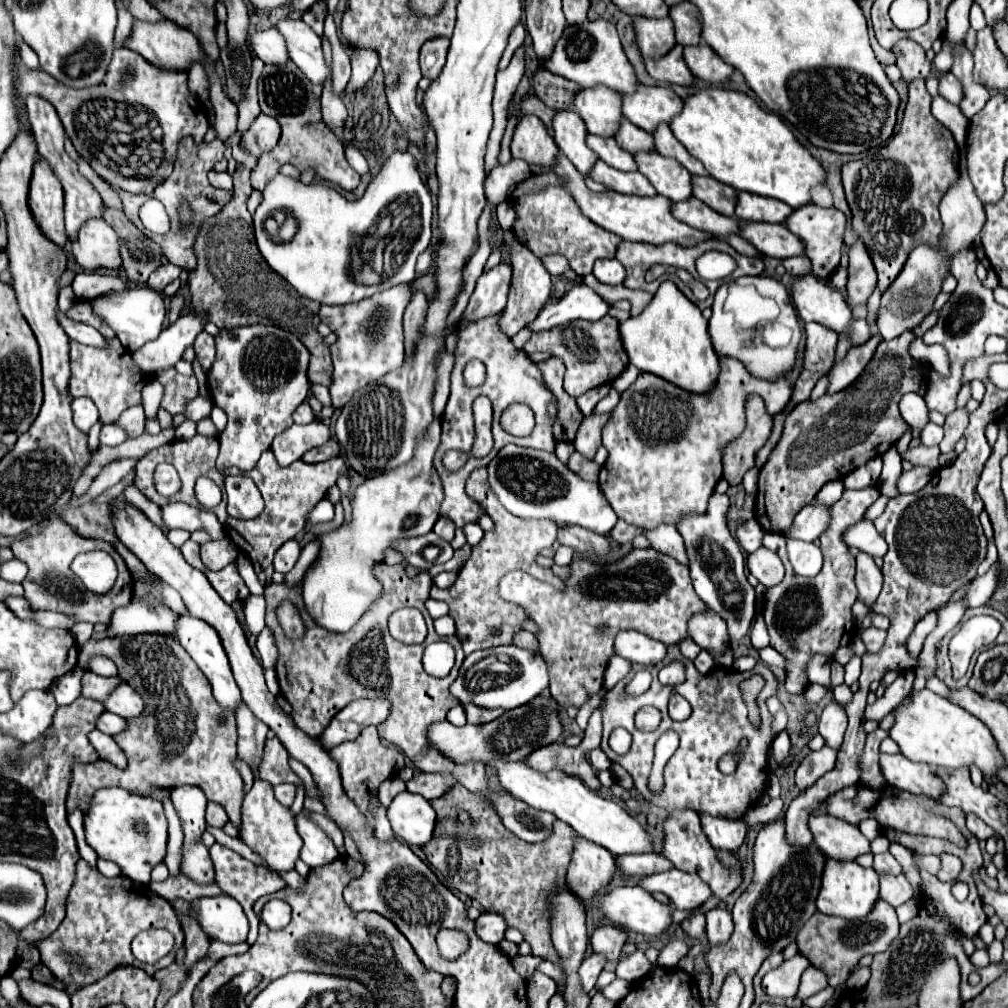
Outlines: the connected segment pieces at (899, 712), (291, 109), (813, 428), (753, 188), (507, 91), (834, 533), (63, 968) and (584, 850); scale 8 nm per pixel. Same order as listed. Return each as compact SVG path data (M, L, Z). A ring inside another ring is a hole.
M928 688L912 692L908 702L894 708L894 724L888 734L900 746L900 754L912 762L926 762L944 768L976 764L984 776L996 776L996 768L1004 764L1004 756L1000 754L988 726L962 706L952 704Z
M292 60L286 64L266 64L258 80L258 98L264 114L274 116L282 126L282 136L278 144L264 152L258 158L256 168L252 170L252 188L264 190L264 186L278 174L280 166L292 164L300 172L314 170L318 178L338 184L344 190L354 190L360 182L358 172L354 172L344 156L344 146L336 134L326 126L320 112L320 94L322 86L314 86L304 78L304 74L294 66Z
M904 332L900 338L894 338L888 342L882 340L872 362L866 366L866 370L858 376L856 382L852 382L848 388L836 394L824 394L814 402L808 400L804 404L798 404L786 416L784 434L778 446L774 448L772 456L760 470L760 482L758 482L758 494L756 494L756 520L766 532L786 534L798 510L808 502L812 502L818 490L826 482L840 480L854 468L866 464L870 458L884 454L908 430L908 424L902 420L898 412L898 402L906 392L918 392L924 396L926 384L928 384L928 362L918 362L908 354L908 346L912 340L914 340L912 332Z
M708 86L700 88L694 94L686 96L684 108L670 122L672 134L684 144L684 148L698 158L708 174L736 190L746 190L760 196L770 196L786 202L792 208L800 208L810 202L810 188L814 184L824 182L824 170L820 162L794 138L790 128L776 114L764 112L754 98L744 92L736 92L730 88Z
M518 48L512 56L512 62L506 70L502 70L496 76L496 90L494 90L494 128L490 132L488 140L488 152L486 152L486 172L490 172L496 166L496 158L500 152L500 140L506 128L506 116L508 116L508 104L518 88L518 82L524 76L524 48Z
M878 486L844 490L842 498L832 506L830 528L820 536L820 548L824 552L824 566L820 574L814 578L804 578L802 582L796 574L790 574L790 568L786 568L784 580L778 586L766 590L764 622L768 626L770 646L788 660L784 688L791 694L802 694L806 690L808 678L804 668L814 654L820 652L832 656L840 646L848 646L856 632L856 624L852 622L852 604L856 602L856 560L850 554L848 544L844 542L844 532L864 518L866 510L874 504L878 496Z
M80 860L74 886L66 900L66 918L60 924L60 932L56 930L46 940L38 942L38 950L42 962L52 970L52 974L58 980L62 980L68 986L72 994L74 990L104 978L120 964L138 966L152 976L156 970L166 968L174 962L176 952L182 948L182 944L184 932L168 900L156 896L148 886L132 882L130 878L106 878L96 868L90 868L84 860ZM148 928L166 928L176 938L172 952L154 966L138 962L130 952L132 938Z
M578 838L566 874L570 890L578 898L588 902L598 890L606 888L608 882L612 880L614 876L612 862L614 856L608 850L596 846L594 842L588 842L586 838Z

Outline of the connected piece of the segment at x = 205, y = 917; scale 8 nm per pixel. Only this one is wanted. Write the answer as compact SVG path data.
M204 896L190 904L190 912L196 914L200 928L210 940L226 944L240 944L248 936L248 918L238 900L232 896Z

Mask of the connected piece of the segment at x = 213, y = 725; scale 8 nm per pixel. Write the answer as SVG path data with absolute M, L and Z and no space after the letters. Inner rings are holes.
M138 634L128 638L104 638L98 642L88 640L82 646L80 662L84 664L94 654L104 654L114 660L118 666L118 676L144 698L144 716L140 714L140 718L128 720L126 730L114 736L116 744L128 756L126 770L118 770L106 760L92 764L78 762L72 766L66 798L68 812L74 808L86 812L92 794L100 788L120 786L146 796L150 788L176 788L192 784L202 788L208 800L222 804L228 818L240 826L244 782L234 766L238 738L236 718L216 702L208 678L202 674L196 662L192 662L178 638L170 634ZM218 716L224 716L228 722L218 724Z

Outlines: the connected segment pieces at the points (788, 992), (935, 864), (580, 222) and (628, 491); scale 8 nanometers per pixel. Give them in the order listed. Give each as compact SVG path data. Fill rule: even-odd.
M796 954L790 960L784 960L778 968L772 968L770 972L766 972L766 976L762 978L762 988L768 996L772 998L790 998L796 996L798 992L798 984L800 984L800 976L802 972L810 966L810 962L802 956Z
M914 856L914 862L918 868L926 868L930 874L938 874L940 868L942 868L942 862L940 862L940 856L924 856L924 858L918 858Z
M546 186L540 192L524 194L512 200L512 206L516 210L516 222L512 226L512 232L520 240L522 246L526 246L532 254L538 258L544 258L551 254L562 254L568 258L572 270L578 276L590 274L592 266L598 258L612 258L616 252L620 236L596 226L588 218L580 214L580 208L572 200L572 196L562 190L560 186Z
M720 356L720 374L712 392L700 396L680 390L680 386L674 386L672 382L668 384L656 374L640 372L636 382L622 392L618 406L612 410L610 420L602 430L602 444L608 450L608 460L600 470L600 490L618 518L624 518L638 528L654 528L662 522L674 524L684 512L704 512L714 494L716 482L722 478L722 448L744 430L744 402L748 394L762 396L768 412L774 416L788 404L792 384L788 378L778 378L778 382L752 378L740 360L728 356Z

